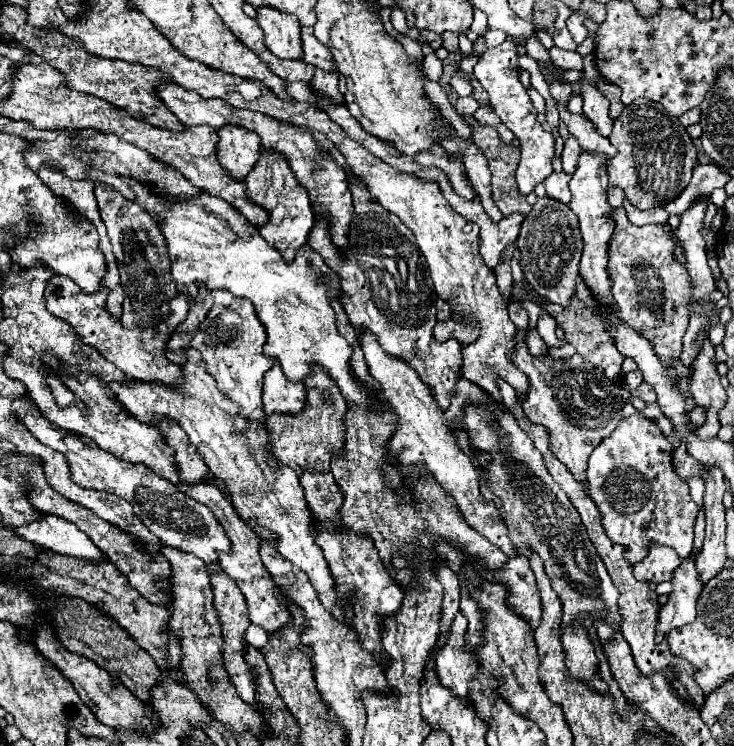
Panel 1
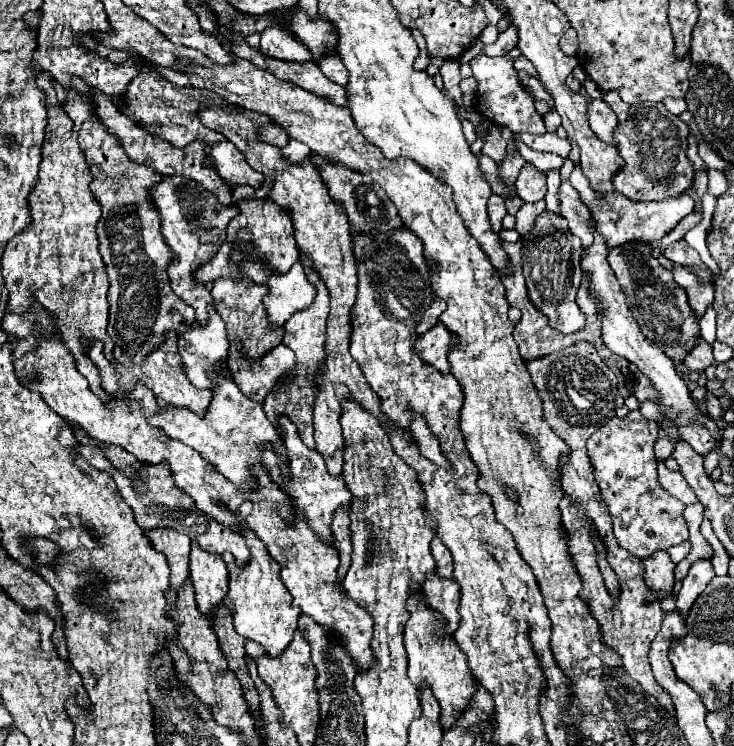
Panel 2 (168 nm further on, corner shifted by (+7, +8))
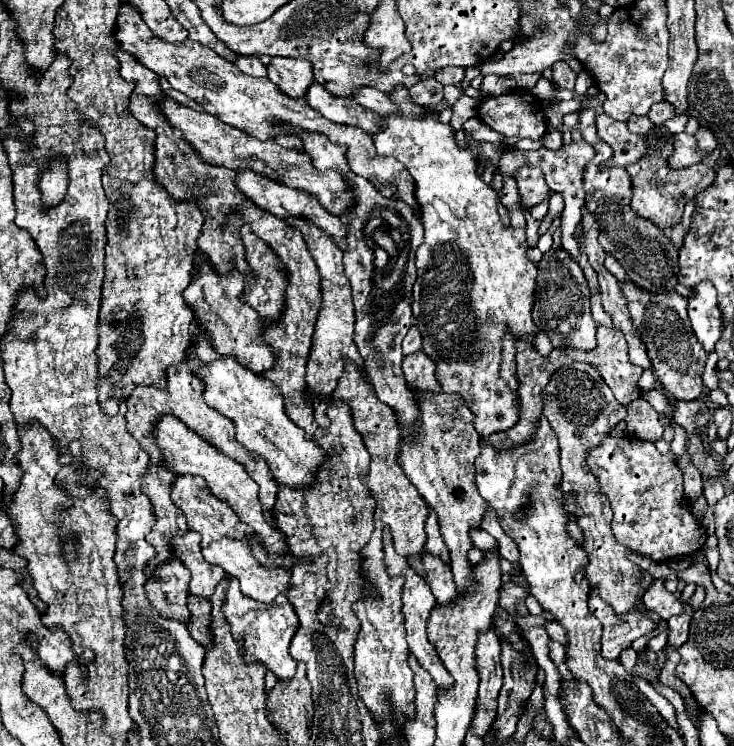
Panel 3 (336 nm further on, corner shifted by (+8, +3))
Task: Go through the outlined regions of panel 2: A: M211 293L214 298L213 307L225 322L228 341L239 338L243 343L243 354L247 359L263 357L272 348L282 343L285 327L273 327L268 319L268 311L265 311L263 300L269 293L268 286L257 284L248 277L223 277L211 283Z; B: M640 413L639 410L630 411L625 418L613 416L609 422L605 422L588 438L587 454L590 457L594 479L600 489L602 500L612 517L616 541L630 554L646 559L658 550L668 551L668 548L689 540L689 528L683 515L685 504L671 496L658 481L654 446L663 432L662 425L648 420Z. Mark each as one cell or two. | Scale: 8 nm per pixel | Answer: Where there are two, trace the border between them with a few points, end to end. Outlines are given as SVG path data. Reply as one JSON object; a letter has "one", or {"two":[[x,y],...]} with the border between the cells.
{"A":"one","B":"one"}

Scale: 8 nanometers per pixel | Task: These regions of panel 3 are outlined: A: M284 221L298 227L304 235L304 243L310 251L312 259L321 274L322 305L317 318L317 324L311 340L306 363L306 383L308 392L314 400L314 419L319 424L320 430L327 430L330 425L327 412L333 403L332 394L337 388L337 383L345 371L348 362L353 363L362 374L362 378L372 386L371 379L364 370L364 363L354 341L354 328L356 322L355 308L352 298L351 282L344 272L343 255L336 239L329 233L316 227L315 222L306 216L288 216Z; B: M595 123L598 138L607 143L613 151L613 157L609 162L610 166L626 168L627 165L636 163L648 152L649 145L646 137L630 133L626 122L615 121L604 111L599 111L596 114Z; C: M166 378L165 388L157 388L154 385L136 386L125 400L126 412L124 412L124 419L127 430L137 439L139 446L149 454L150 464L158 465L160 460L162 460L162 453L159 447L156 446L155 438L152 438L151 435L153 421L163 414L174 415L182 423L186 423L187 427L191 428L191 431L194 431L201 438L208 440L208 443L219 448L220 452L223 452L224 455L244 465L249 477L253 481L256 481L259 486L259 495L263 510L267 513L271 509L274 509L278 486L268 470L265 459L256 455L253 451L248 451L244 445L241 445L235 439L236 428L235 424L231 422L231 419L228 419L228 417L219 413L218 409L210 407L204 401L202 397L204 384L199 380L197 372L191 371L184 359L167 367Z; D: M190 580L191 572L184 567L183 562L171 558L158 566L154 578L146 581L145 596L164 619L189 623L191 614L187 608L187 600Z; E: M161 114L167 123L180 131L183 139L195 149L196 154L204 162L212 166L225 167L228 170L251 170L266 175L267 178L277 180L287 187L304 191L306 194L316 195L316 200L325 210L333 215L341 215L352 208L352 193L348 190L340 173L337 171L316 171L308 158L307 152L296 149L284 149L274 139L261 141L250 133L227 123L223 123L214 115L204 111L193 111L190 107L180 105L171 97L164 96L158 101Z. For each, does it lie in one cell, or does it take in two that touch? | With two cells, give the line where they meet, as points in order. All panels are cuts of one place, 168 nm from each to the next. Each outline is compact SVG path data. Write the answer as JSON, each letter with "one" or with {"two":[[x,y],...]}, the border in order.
{"A":"one","B":"one","C":"one","D":"one","E":"one"}

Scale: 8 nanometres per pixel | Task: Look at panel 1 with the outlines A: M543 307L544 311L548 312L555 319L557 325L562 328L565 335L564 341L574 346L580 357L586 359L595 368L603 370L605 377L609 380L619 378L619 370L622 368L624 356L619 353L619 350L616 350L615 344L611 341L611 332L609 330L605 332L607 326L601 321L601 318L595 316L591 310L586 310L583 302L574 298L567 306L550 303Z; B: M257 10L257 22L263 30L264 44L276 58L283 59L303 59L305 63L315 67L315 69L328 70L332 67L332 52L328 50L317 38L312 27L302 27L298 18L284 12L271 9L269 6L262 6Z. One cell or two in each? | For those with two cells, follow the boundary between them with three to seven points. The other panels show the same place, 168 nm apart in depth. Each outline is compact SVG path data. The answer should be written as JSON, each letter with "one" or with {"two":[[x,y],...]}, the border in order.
{"A":"one","B":{"two":[[302,27],[299,30],[302,58]]}}

